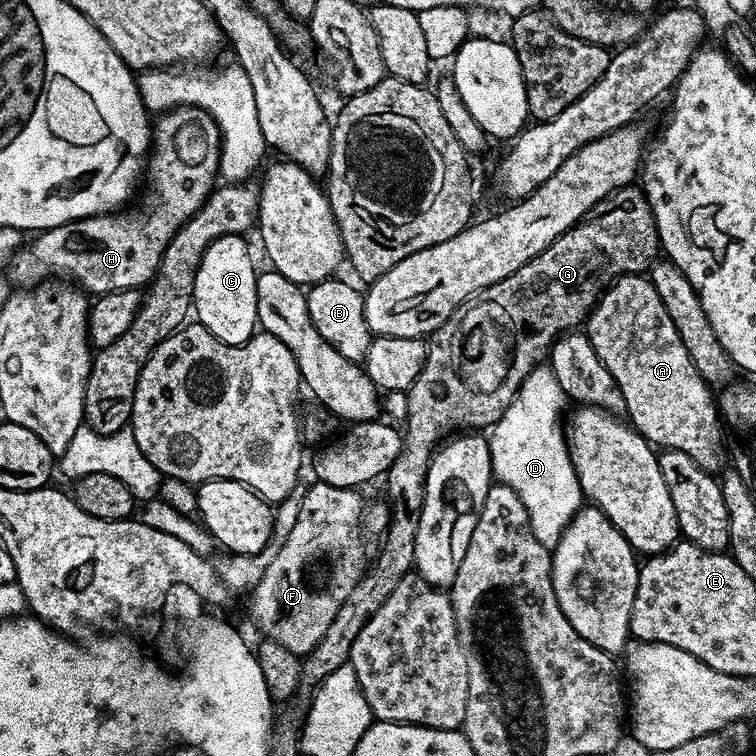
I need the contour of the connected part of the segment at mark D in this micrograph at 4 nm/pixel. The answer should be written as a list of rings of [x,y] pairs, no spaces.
[[[549,366],[532,368],[500,420],[490,428],[492,436],[487,437],[493,477],[499,483],[510,486],[510,490],[514,490],[518,498],[522,498],[522,506],[526,506],[526,514],[534,538],[538,538],[538,542],[542,542],[542,546],[546,546],[549,550],[556,549],[568,524],[586,500],[578,482],[576,468],[572,465],[572,455],[568,452],[566,428],[562,420],[560,424],[564,403],[566,403],[566,397],[562,386],[558,384],[558,379],[555,378],[554,370]]]

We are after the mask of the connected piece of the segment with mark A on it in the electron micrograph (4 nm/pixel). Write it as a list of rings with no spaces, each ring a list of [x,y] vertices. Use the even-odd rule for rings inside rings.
[[[644,274],[614,279],[587,316],[586,333],[622,392],[632,427],[657,449],[682,450],[702,470],[719,473],[722,420],[713,389],[698,374],[651,279]]]

